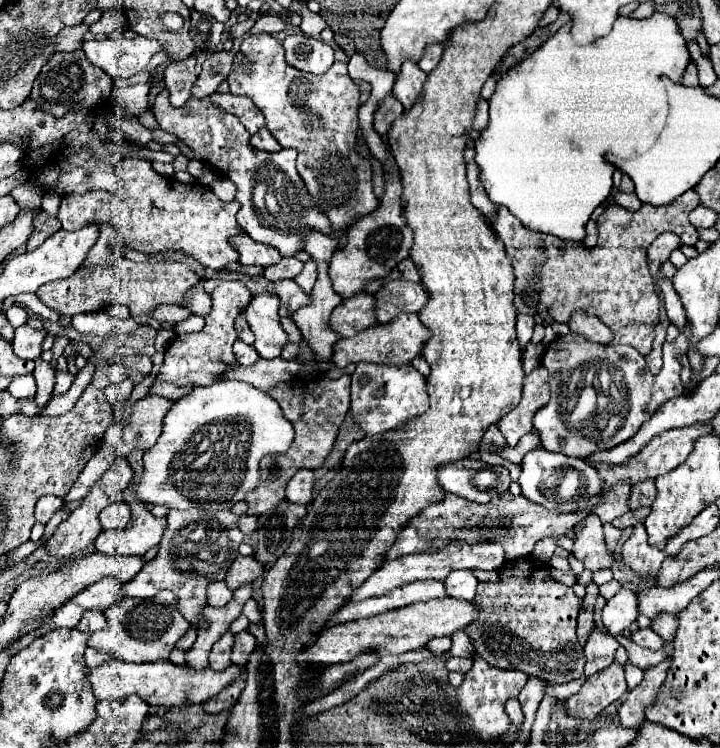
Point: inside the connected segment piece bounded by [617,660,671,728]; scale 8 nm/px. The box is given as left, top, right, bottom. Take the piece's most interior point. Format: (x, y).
(632, 710)

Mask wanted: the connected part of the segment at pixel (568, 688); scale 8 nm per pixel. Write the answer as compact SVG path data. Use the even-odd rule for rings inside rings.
M585 675L581 676L578 680L574 680L565 684L550 684L548 683L544 689L544 694L550 694L557 699L568 698L576 694L585 683Z

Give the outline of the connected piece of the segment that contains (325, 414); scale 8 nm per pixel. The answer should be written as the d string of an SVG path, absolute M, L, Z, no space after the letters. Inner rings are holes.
M341 376L339 380L295 378L287 384L279 384L277 388L271 390L271 396L279 402L283 416L295 426L295 440L285 454L271 454L261 460L261 482L245 498L245 502L249 504L247 514L261 516L261 514L273 510L277 504L281 504L285 500L285 486L297 470L301 470L301 468L317 470L325 462L327 454L333 450L339 428L349 410L349 384L351 384L349 376Z

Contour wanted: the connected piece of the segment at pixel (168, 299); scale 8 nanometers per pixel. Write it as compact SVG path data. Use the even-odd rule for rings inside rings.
M151 256L147 262L131 262L127 258L119 258L109 268L91 268L77 270L73 276L65 280L55 280L43 284L35 294L49 308L75 316L85 312L101 312L113 304L125 304L131 310L131 318L139 324L149 324L153 320L151 310L159 304L177 304L183 306L183 296L199 284L199 276L189 270L185 262L167 260L165 256Z

